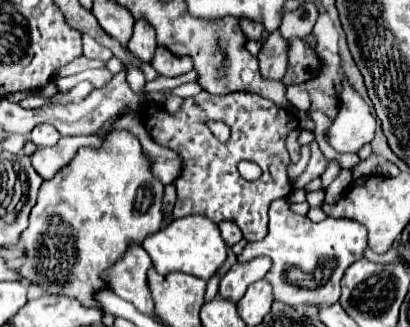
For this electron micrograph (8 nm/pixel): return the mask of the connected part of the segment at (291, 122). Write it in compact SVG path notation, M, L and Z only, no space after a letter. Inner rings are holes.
M200 92L198 96L186 98L178 112L168 112L160 104L150 106L150 112L152 118L150 114L144 116L144 124L150 136L182 158L182 172L174 180L178 198L172 210L172 220L192 214L206 216L216 224L230 220L240 226L248 242L262 240L268 226L268 206L278 198L288 198L292 192L292 182L286 174L290 164L286 136L298 128L296 115L250 92L232 92L226 96ZM218 120L232 128L228 146L216 140L208 128L208 122ZM244 158L256 162L262 168L262 176L254 180L254 184L238 184L236 164Z

